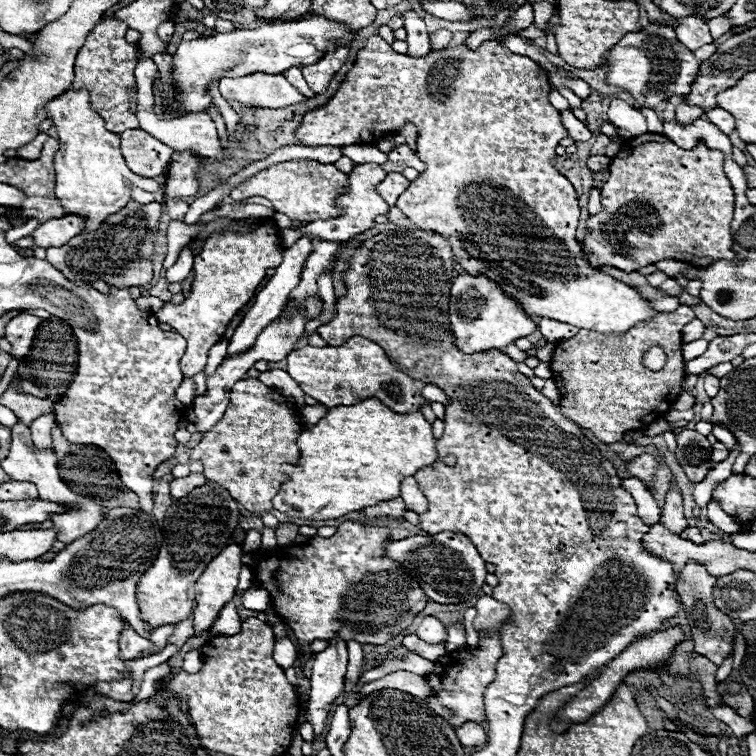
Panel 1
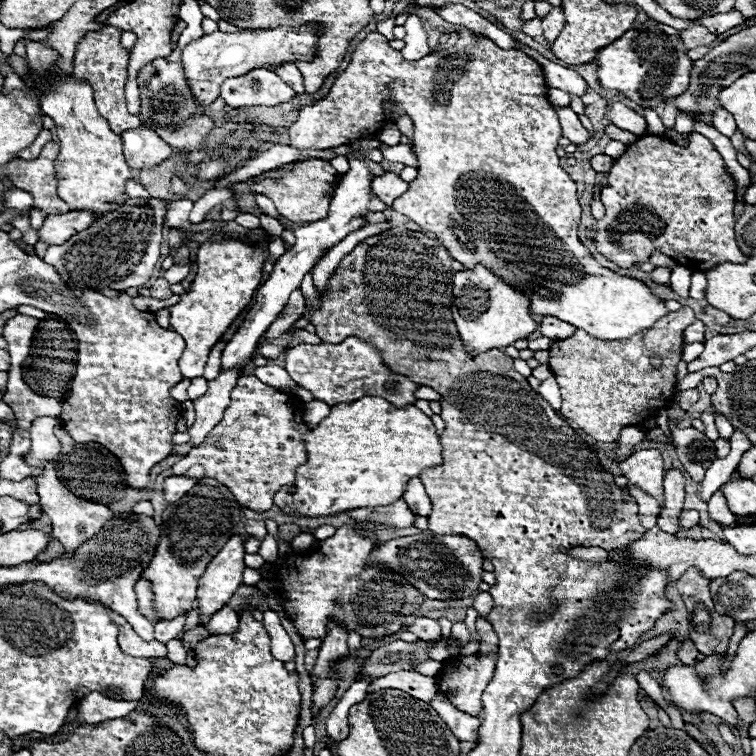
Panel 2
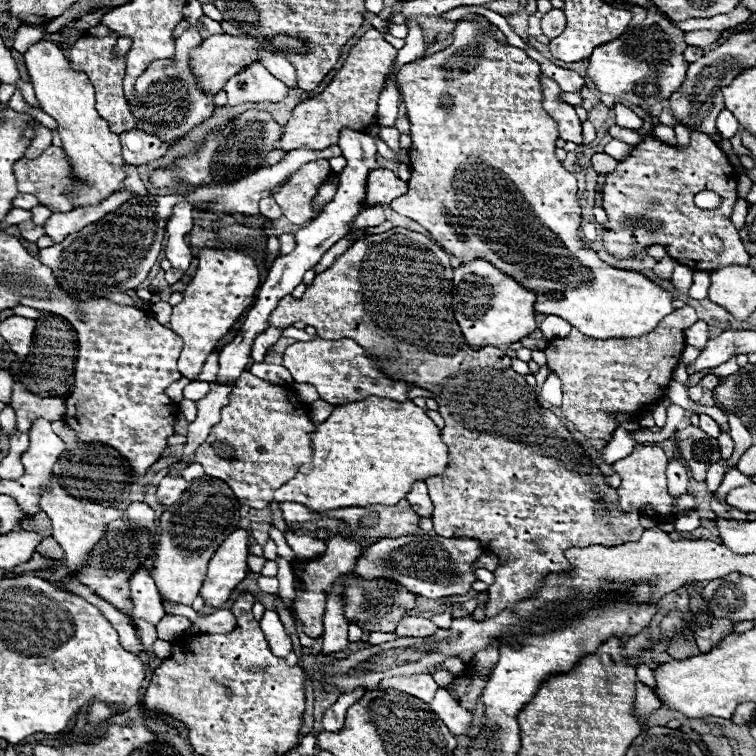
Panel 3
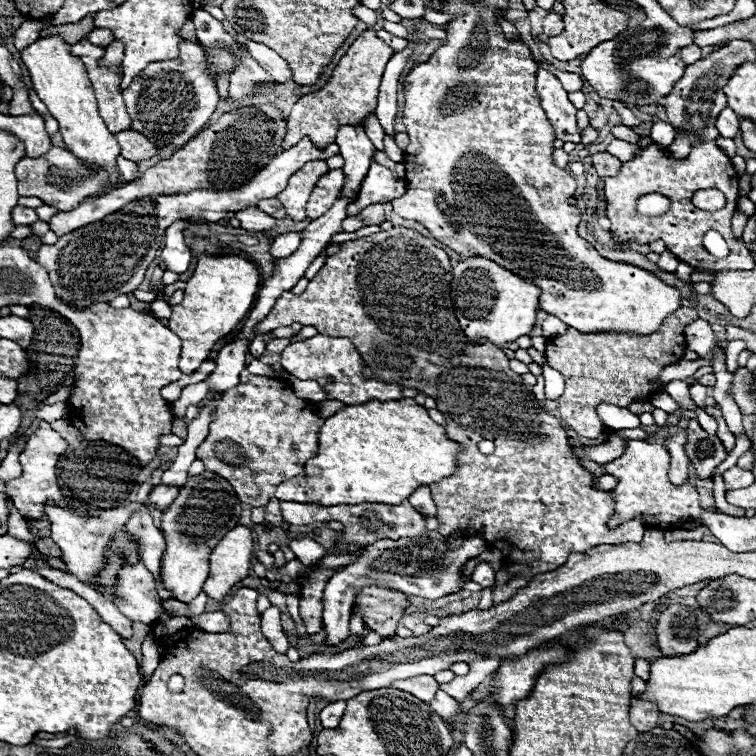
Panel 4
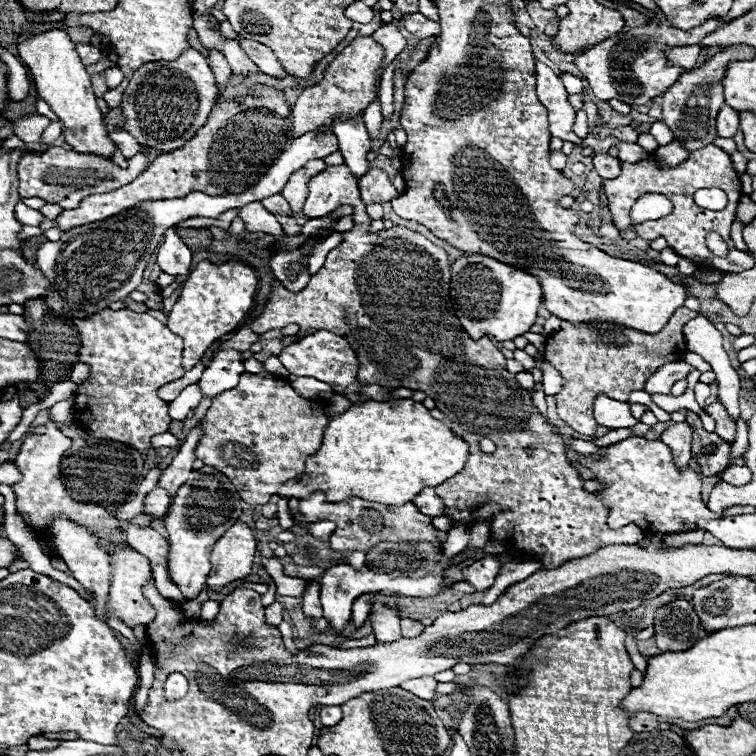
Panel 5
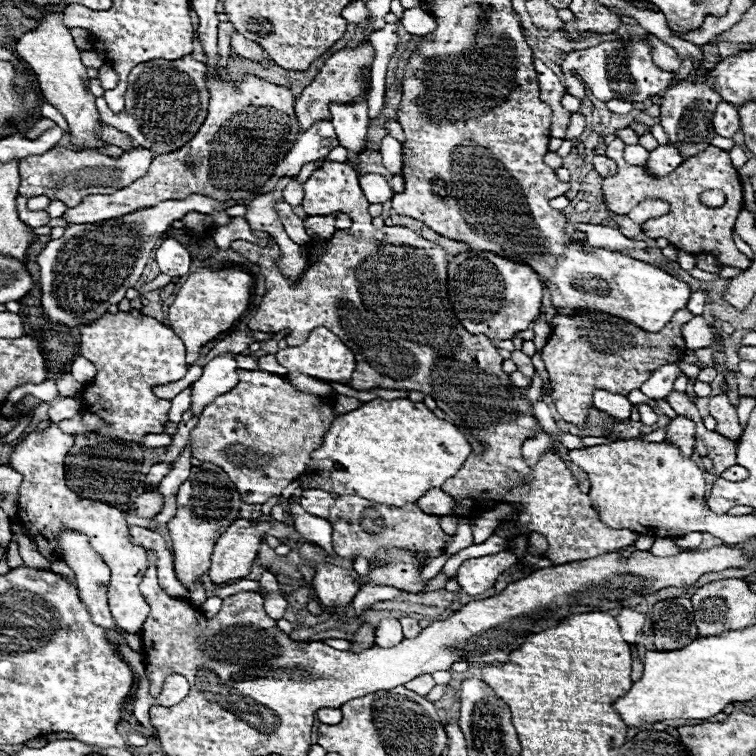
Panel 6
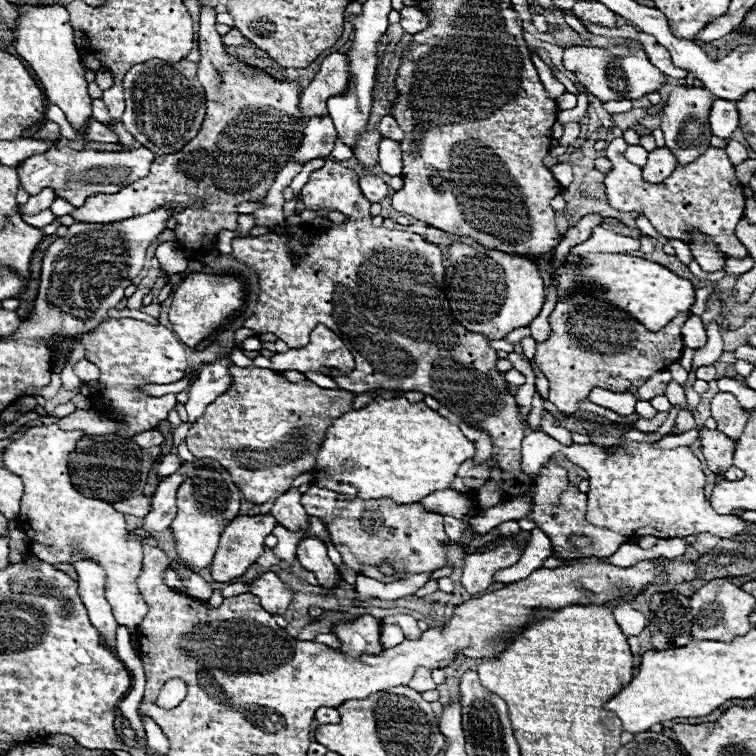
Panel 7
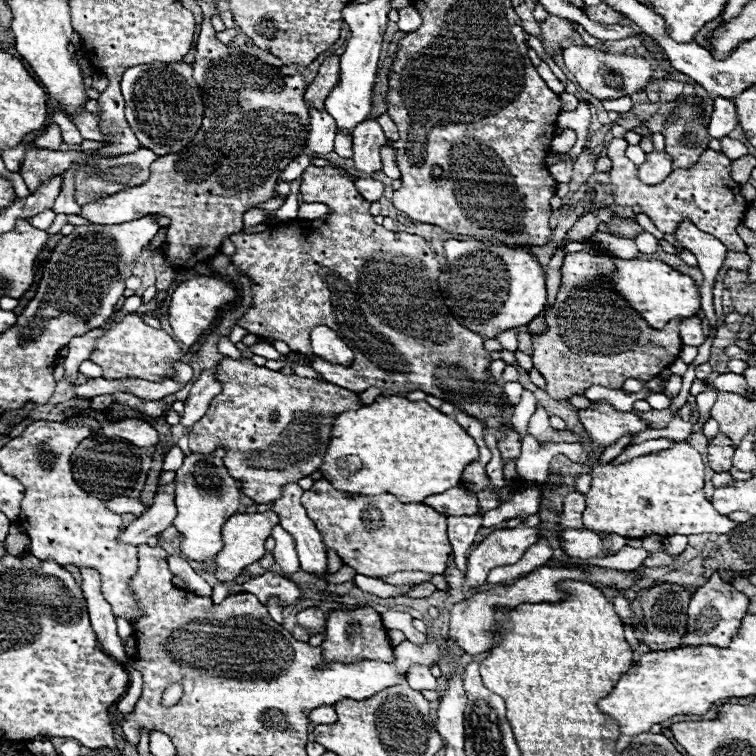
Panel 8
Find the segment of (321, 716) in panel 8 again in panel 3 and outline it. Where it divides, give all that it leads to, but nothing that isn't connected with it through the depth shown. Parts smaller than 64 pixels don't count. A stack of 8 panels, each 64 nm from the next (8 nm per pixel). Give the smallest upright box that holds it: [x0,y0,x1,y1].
[322,688,364,732]

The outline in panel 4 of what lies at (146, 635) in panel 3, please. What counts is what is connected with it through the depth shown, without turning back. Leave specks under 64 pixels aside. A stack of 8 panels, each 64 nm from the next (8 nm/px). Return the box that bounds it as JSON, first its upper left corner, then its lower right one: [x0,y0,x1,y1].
[140,632,160,682]

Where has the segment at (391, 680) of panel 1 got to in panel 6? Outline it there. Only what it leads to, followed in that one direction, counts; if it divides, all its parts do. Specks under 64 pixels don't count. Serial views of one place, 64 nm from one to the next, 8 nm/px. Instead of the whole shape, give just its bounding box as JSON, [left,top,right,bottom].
[406,674,436,696]

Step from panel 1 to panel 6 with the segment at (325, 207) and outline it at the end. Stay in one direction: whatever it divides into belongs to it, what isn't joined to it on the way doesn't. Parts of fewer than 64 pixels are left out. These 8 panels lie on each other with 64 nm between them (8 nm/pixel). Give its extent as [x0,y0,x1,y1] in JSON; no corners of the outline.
[284,180,304,206]

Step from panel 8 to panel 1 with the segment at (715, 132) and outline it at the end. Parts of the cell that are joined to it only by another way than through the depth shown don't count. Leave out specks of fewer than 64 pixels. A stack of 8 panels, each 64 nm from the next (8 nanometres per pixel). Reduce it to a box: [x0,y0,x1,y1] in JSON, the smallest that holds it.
[706,108,734,134]

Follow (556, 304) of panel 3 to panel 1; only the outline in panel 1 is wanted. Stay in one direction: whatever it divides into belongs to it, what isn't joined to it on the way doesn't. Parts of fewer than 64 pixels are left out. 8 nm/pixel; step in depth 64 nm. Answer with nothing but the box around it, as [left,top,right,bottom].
[294,36,660,334]

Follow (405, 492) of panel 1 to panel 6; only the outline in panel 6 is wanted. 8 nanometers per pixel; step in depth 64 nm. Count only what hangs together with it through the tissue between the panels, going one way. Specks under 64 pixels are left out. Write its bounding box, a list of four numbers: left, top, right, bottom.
[416,488,456,516]

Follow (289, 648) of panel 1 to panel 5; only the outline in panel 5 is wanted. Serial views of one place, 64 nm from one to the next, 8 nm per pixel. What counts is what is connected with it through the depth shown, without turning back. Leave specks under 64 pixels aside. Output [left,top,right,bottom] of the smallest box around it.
[266,602,284,626]

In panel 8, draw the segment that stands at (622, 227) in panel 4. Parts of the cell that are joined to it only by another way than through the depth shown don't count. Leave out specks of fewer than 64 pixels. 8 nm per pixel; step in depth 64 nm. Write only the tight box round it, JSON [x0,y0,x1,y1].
[608,138,746,252]

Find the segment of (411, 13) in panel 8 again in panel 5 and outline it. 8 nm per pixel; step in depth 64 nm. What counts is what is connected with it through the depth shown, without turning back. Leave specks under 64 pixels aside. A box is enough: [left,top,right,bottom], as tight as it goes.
[404,12,440,38]

